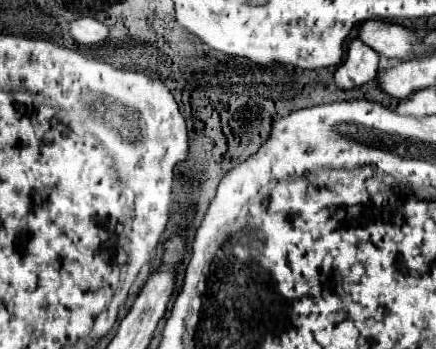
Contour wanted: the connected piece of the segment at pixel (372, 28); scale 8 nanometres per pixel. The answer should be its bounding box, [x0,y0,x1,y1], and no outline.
[358,21,418,59]

